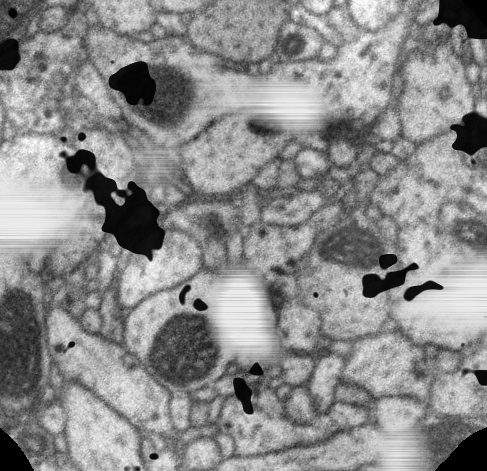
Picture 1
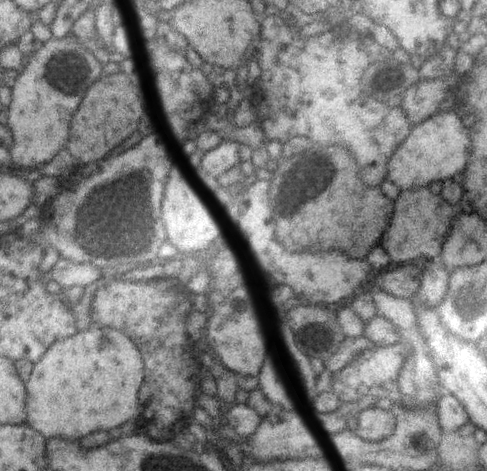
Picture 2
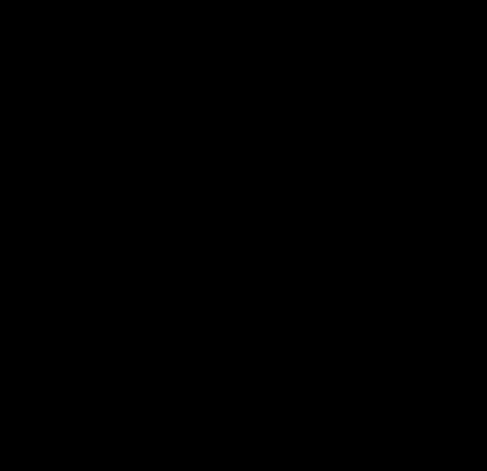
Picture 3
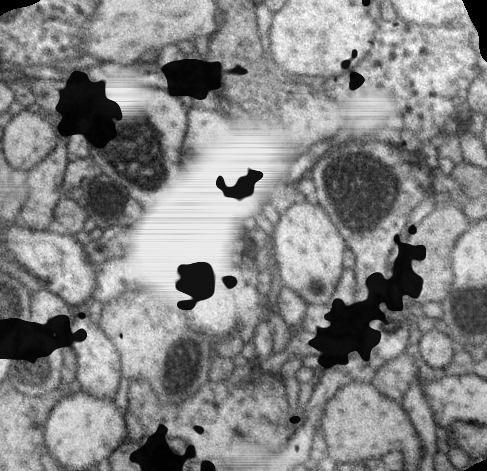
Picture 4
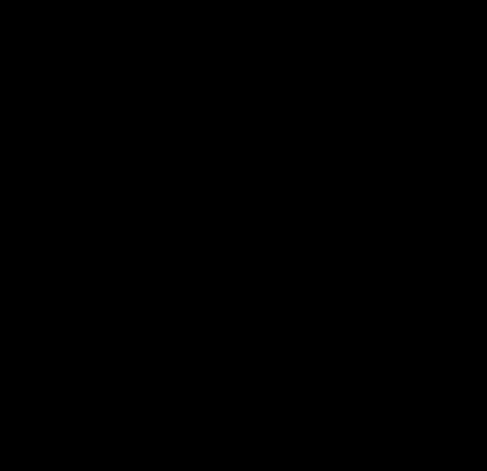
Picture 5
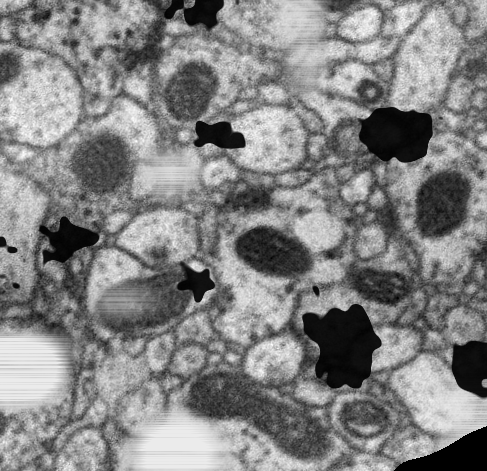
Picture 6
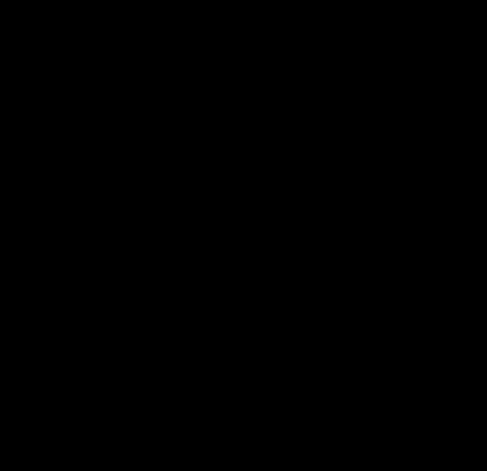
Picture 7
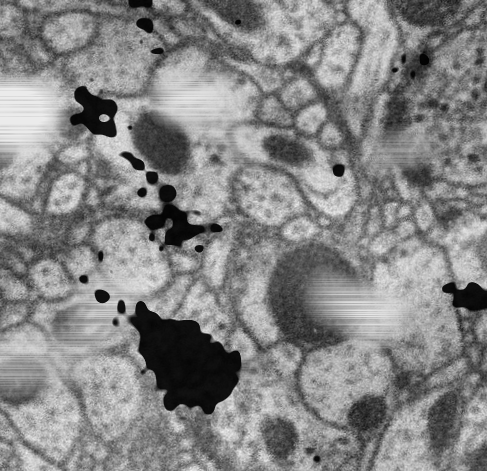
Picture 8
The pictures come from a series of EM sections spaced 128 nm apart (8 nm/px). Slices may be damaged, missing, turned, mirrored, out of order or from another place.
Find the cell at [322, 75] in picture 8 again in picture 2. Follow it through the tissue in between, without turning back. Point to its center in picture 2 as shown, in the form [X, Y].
[375, 425]

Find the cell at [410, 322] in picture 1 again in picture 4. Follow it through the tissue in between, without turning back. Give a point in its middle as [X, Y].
[81, 430]

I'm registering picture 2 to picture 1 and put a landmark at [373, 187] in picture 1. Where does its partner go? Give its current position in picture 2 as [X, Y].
[265, 134]

